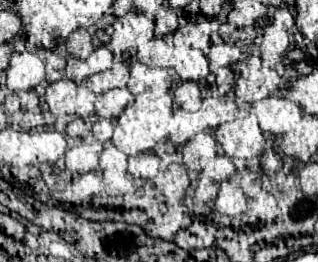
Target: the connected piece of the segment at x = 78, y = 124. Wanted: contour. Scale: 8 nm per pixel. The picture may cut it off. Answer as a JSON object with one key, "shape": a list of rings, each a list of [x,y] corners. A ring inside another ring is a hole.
{"shape":[[[76,119],[67,125],[66,134],[72,138],[85,139],[89,135],[89,130],[82,119]]]}

